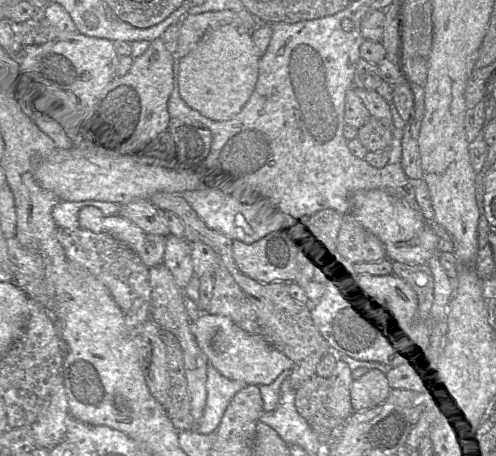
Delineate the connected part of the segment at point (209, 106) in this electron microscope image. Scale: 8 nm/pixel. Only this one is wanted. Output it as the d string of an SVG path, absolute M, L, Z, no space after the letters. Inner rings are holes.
M221 26L219 28L208 31L202 36L202 38L196 43L196 45L190 50L188 54L179 60L178 65L178 78L177 85L180 97L182 100L192 109L198 111L204 117L214 120L214 121L226 121L233 118L236 114L240 112L244 104L249 99L251 93L254 90L257 77L258 77L258 63L260 55L258 54L257 48L253 43L252 36L249 33L239 32L233 26Z

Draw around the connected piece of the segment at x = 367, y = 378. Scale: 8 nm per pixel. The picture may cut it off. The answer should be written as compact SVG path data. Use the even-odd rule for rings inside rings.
M369 369L362 377L353 380L350 389L351 405L356 411L363 411L382 404L389 396L386 375L377 369Z

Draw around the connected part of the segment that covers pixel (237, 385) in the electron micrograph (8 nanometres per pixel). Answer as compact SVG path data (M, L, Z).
M208 363L205 406L202 417L195 423L194 430L200 434L210 434L215 431L229 402L245 385L243 382L224 377Z

